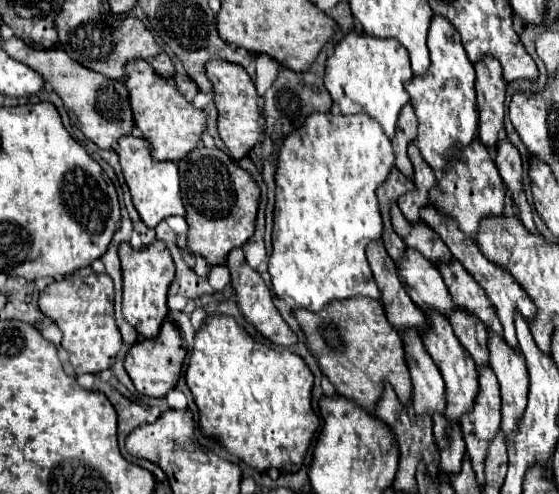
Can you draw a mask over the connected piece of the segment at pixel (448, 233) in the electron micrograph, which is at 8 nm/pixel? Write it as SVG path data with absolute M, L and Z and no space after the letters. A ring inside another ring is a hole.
M427 205L427 209L423 209L423 221L433 229L437 231L437 235L443 239L443 243L449 247L449 251L453 253L453 257L457 261L461 261L461 265L471 273L471 277L487 291L491 303L495 305L497 309L497 317L503 325L503 335L505 335L505 341L519 349L519 343L517 343L517 337L515 337L515 325L513 325L513 315L515 315L515 307L519 307L519 311L523 313L523 317L529 321L533 315L535 315L535 305L529 301L527 293L523 293L523 289L517 285L517 281L505 271L505 269L499 269L499 265L487 261L487 257L483 257L483 253L479 251L477 243L471 241L471 237L463 237L463 233L459 233L459 227L455 225L455 221L443 221L443 217L439 217L439 211L433 207L433 205Z

